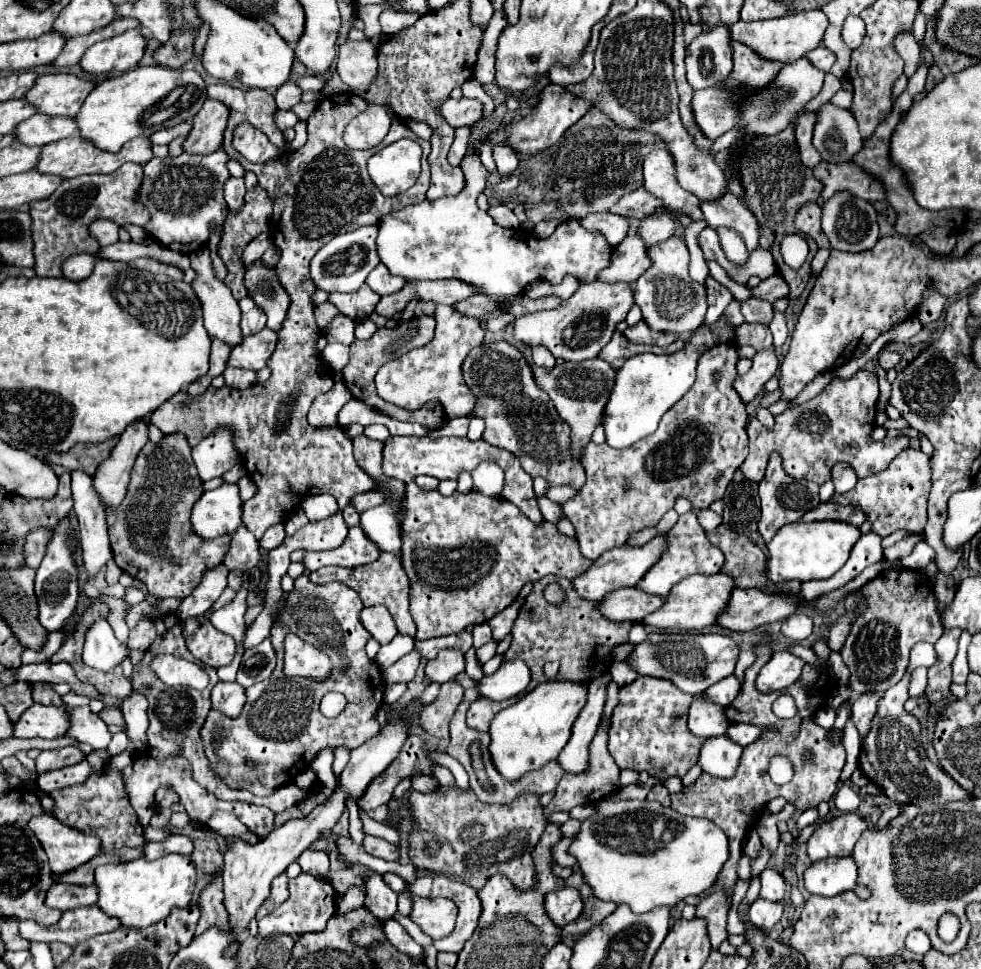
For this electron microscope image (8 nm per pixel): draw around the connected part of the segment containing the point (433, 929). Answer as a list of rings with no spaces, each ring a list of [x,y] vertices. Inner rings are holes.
[[[413,898],[413,912],[411,920],[423,928],[433,940],[439,940],[453,932],[457,906],[449,898]]]

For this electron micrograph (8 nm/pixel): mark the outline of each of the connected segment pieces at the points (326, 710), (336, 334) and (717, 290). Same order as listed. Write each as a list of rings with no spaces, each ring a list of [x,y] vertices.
[[[328,692],[321,699],[319,707],[324,716],[333,718],[344,710],[346,703],[346,698],[342,694],[338,692]]]
[[[337,314],[329,326],[325,328],[325,338],[327,342],[341,342],[341,344],[351,344],[355,340],[353,336],[353,328],[355,328],[355,322],[345,316],[345,314]]]
[[[711,276],[707,278],[707,314],[705,314],[705,324],[713,324],[725,310],[725,306],[733,300],[733,294],[721,286],[717,280]]]

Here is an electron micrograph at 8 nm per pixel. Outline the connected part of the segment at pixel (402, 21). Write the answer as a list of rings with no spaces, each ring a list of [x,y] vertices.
[[[387,8],[379,16],[379,22],[383,34],[395,34],[407,26],[413,26],[419,18],[421,18],[421,14],[417,14],[417,12],[403,12],[403,10]]]

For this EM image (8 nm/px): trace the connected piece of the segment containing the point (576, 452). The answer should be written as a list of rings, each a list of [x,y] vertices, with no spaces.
[[[591,358],[591,360],[583,360],[583,362],[563,362],[561,366],[553,366],[551,370],[543,370],[543,368],[535,366],[531,360],[529,360],[529,364],[531,364],[531,370],[535,372],[537,386],[549,394],[557,412],[571,424],[571,456],[581,462],[583,446],[589,444],[595,426],[603,422],[605,404],[607,404],[613,384],[615,384],[617,370],[613,370],[601,358]]]

